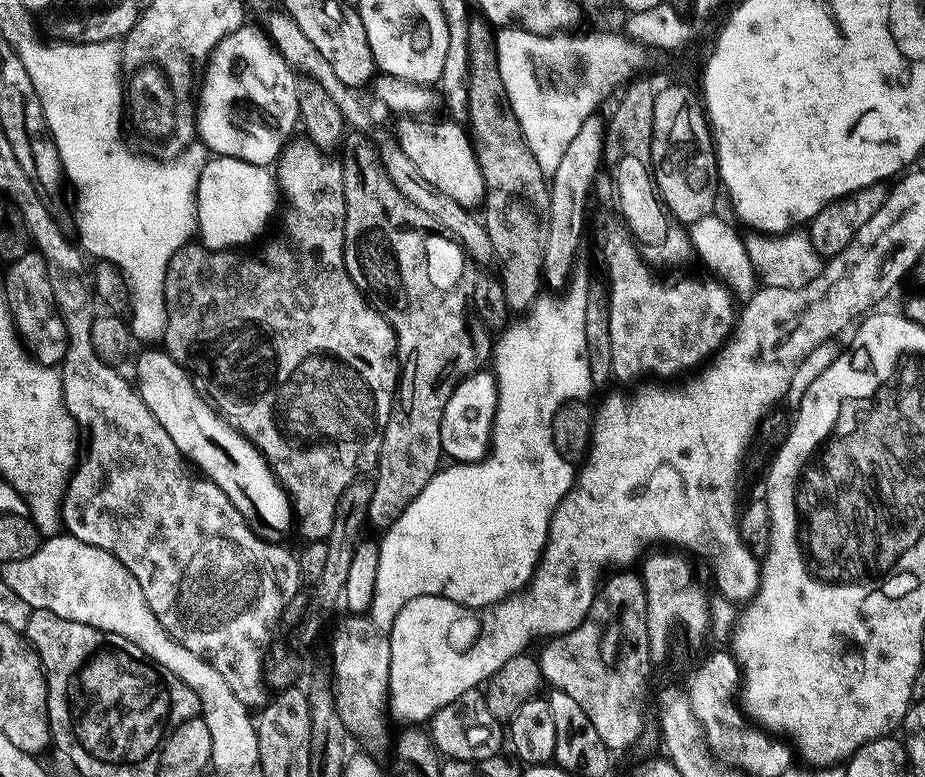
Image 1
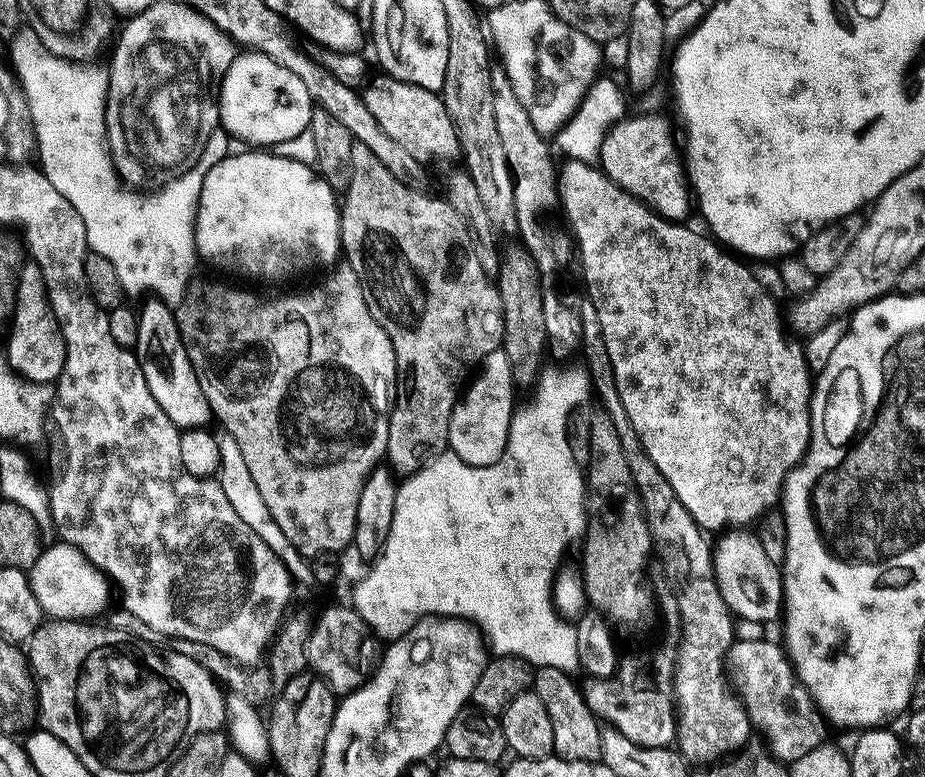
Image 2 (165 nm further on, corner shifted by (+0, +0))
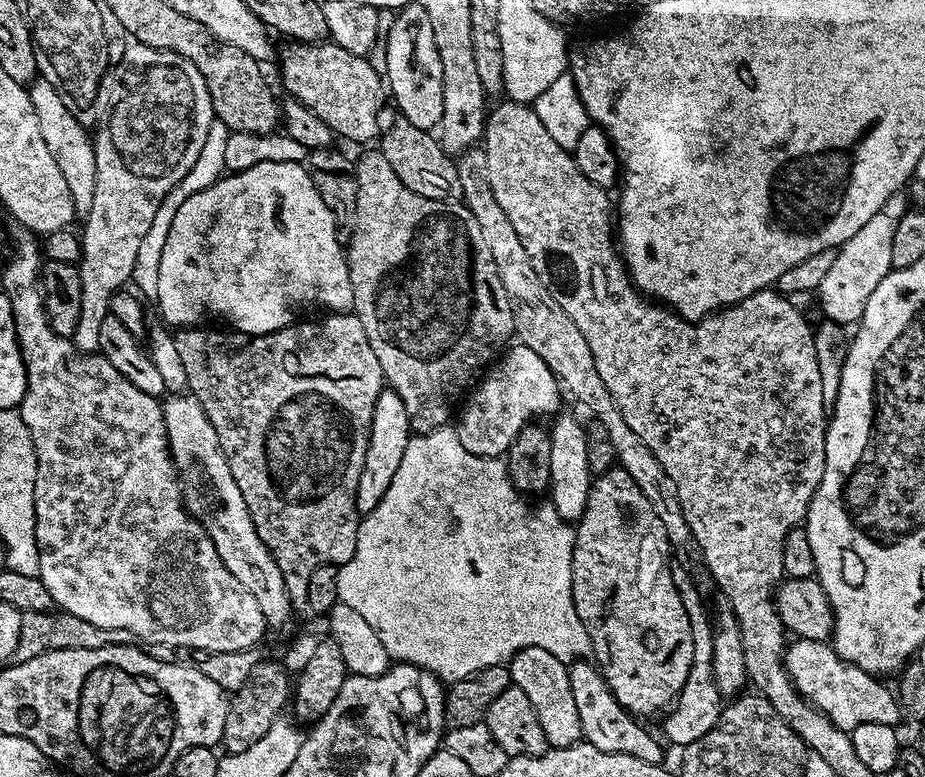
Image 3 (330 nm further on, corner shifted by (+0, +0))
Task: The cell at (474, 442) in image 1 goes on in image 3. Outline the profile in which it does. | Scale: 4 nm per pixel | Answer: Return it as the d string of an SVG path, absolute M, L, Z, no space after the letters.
M517 343L515 347L509 347L503 353L502 359L491 369L493 372L477 386L460 416L460 441L472 456L496 458L507 453L525 424L533 418L540 418L536 416L544 411L555 413L560 408L562 388L546 362L542 362L542 358L525 344Z

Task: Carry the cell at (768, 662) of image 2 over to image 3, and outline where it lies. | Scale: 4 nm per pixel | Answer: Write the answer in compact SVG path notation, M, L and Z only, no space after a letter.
M793 639L784 654L784 668L797 692L843 732L850 734L866 722L896 726L902 719L901 706L893 689L855 664L845 664L831 643Z

